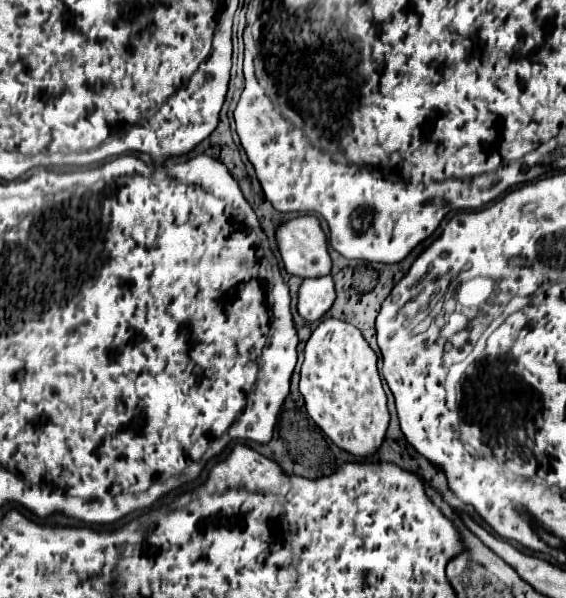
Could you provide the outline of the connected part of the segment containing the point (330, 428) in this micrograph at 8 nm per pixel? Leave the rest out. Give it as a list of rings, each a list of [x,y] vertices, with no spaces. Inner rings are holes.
[[[341,319],[319,323],[305,345],[299,389],[307,413],[337,447],[361,457],[379,449],[389,425],[387,397],[377,373],[377,355],[355,325]]]

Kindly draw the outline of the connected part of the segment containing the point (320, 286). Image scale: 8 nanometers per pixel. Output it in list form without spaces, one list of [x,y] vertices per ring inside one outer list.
[[[331,275],[303,279],[299,287],[297,311],[305,321],[317,321],[331,309],[333,301],[335,301],[335,289]]]

